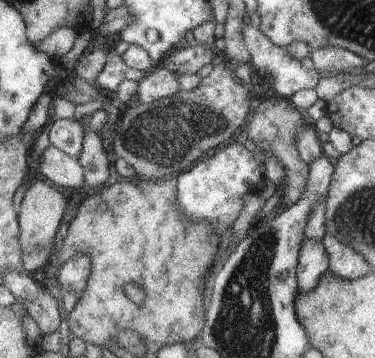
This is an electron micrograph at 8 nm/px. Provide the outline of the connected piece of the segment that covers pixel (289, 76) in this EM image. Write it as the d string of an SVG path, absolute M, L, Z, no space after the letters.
M250 25L243 26L243 37L251 54L252 69L260 75L272 76L272 88L278 92L278 96L289 99L299 90L315 89L321 81L322 74L316 69L308 70L296 58L290 58L285 47L274 44L258 27Z

